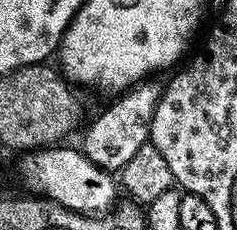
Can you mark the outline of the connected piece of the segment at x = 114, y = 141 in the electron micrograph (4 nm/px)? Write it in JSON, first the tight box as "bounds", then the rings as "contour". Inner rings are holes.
{"bounds":[83,78,162,172],"contour":[[[147,78],[124,91],[115,102],[111,103],[105,111],[97,118],[97,123],[89,130],[89,135],[85,138],[83,151],[91,161],[102,169],[110,172],[120,172],[127,164],[127,160],[131,160],[131,156],[135,156],[135,152],[139,152],[139,148],[143,148],[149,142],[149,121],[153,118],[153,108],[156,106],[158,99],[161,98],[162,85],[157,84],[153,78]]]}

